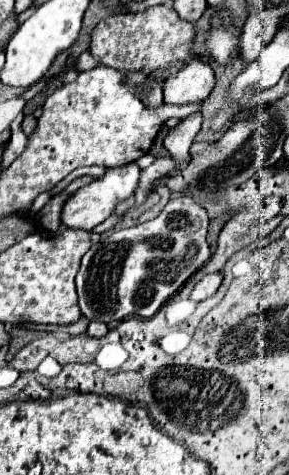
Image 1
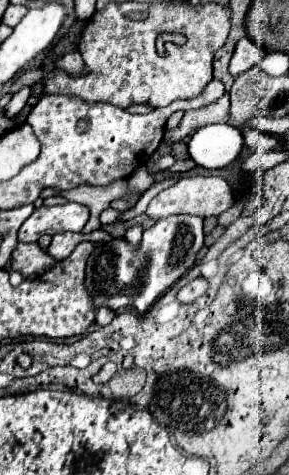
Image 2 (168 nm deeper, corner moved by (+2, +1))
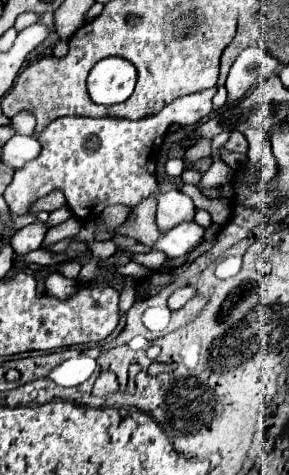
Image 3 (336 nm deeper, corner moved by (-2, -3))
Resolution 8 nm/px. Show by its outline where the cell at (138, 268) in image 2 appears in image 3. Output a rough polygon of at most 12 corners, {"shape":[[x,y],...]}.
{"shape":[[185,222],[163,234],[145,252],[169,260],[189,256],[203,242],[203,228]]}

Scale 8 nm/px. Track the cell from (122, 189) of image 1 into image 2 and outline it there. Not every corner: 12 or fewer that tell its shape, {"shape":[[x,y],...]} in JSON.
{"shape":[[77,202],[41,206],[19,228],[21,242],[81,232],[89,208]]}

